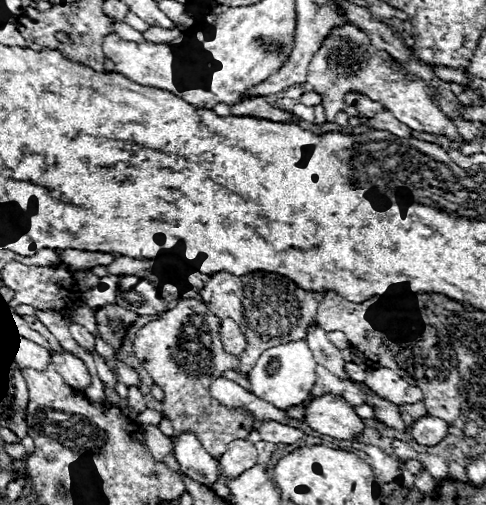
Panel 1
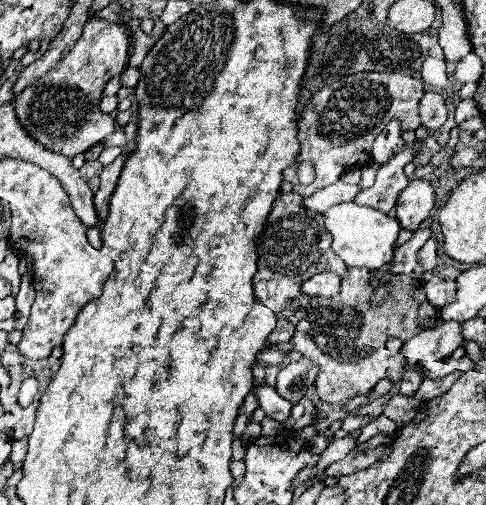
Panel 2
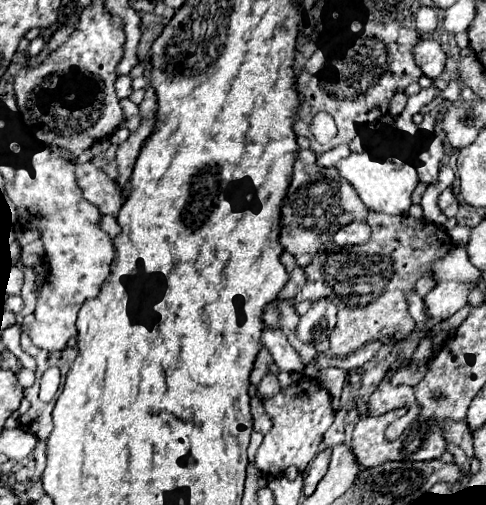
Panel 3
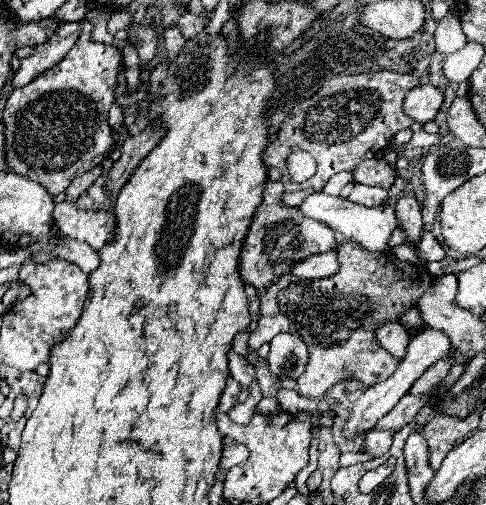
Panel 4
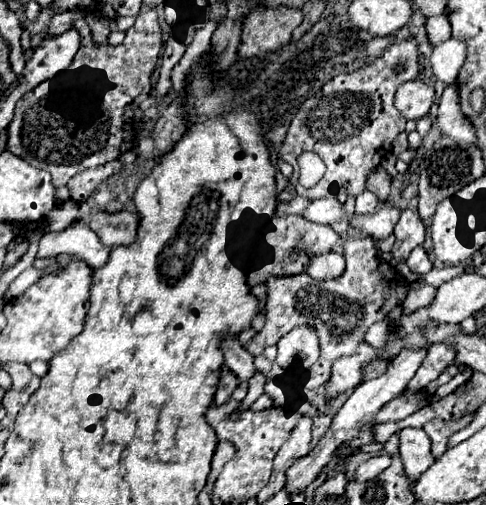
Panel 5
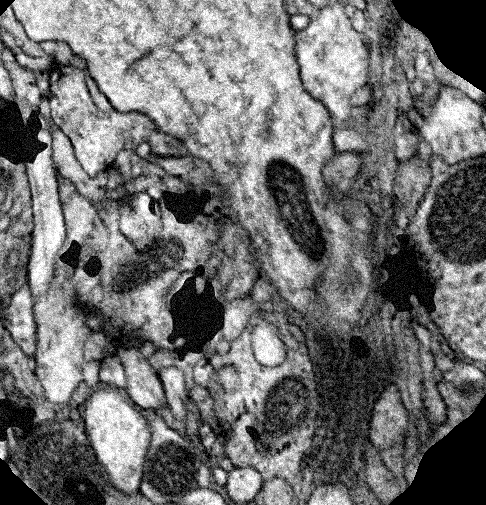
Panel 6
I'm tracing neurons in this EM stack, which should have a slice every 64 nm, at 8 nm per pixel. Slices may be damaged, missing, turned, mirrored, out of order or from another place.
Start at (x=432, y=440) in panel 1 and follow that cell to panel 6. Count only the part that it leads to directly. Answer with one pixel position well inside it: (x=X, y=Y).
(x=243, y=485)

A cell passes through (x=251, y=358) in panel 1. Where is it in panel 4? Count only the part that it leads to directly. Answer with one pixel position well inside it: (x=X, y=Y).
(x=279, y=238)

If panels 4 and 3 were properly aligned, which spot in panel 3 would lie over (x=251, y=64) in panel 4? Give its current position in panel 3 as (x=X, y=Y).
(x=264, y=17)

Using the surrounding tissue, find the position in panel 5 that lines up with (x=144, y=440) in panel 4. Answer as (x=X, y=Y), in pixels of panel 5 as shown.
(x=137, y=444)

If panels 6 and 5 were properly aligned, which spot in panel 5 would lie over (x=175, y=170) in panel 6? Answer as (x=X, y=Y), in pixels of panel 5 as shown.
(x=239, y=353)

